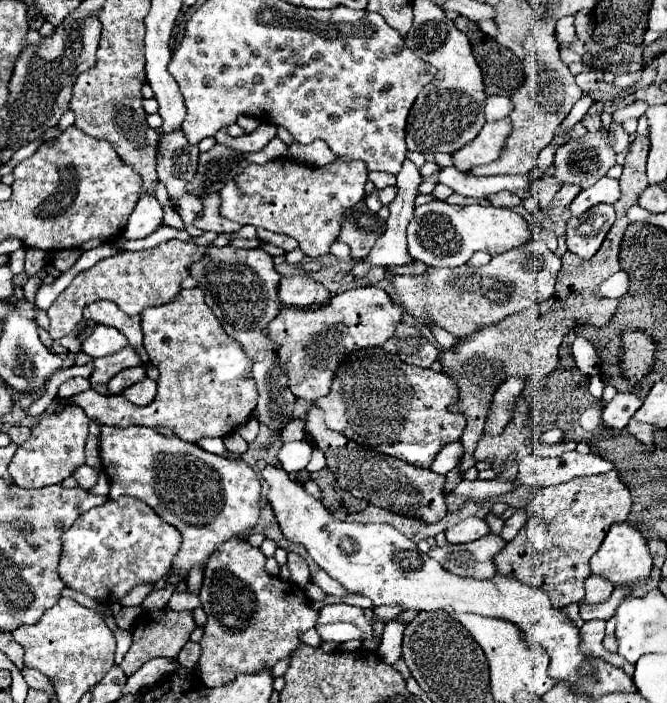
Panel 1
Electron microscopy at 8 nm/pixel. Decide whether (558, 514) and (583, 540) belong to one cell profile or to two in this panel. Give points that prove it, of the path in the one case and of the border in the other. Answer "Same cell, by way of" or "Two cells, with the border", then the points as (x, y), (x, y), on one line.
Same cell, by way of (574, 525)

